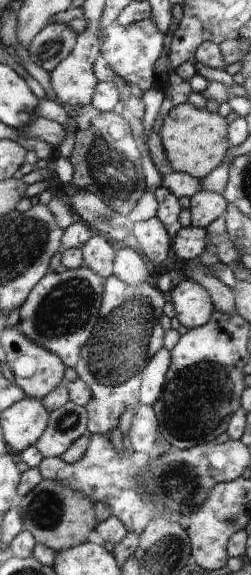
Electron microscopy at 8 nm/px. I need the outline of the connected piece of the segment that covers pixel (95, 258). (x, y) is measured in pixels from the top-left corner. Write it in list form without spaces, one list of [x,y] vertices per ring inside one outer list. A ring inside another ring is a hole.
[[[94,233],[81,251],[83,252],[83,266],[104,279],[113,274],[116,245],[108,241],[102,234]]]

